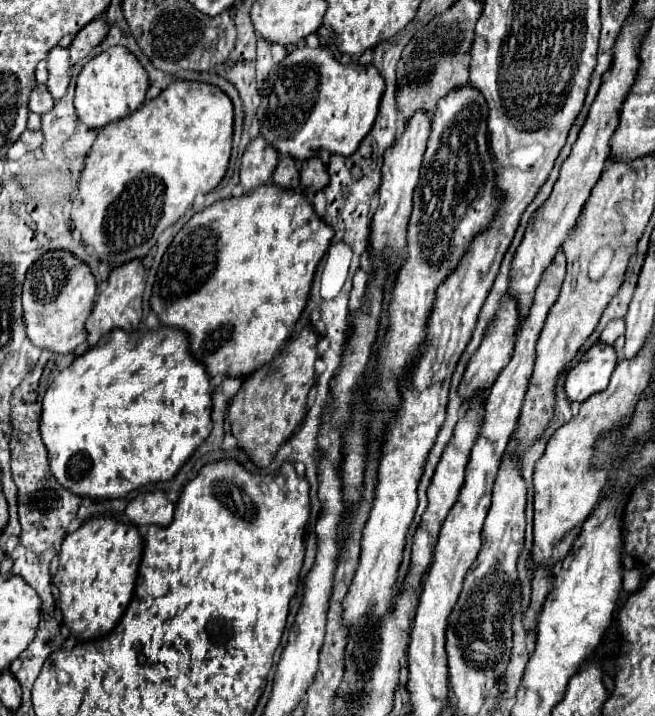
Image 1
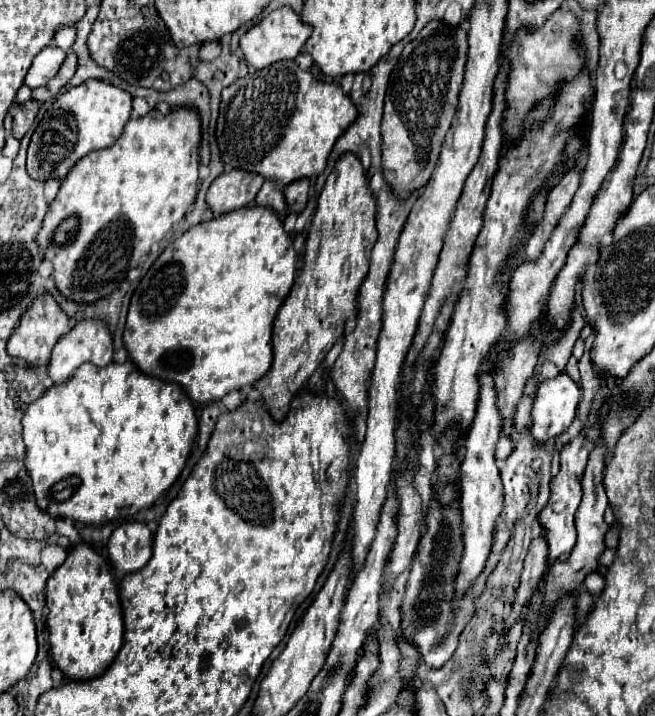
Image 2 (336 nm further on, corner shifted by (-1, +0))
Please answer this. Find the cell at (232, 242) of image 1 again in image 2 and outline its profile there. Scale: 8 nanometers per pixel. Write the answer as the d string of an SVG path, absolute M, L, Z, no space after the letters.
M246 206L192 226L156 258L132 296L124 330L130 360L144 374L180 384L196 404L252 386L270 370L272 322L296 270L294 238L270 208Z

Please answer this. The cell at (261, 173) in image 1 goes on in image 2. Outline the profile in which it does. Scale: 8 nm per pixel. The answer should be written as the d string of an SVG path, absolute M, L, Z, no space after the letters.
M230 170L220 174L206 194L206 202L212 208L214 216L220 216L224 212L250 206L264 184L264 178L260 174L250 174L246 170Z

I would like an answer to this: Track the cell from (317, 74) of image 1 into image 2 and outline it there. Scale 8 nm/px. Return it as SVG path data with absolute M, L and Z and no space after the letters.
M282 60L264 70L256 70L254 74L250 72L222 90L216 134L222 150L224 170L244 168L248 172L262 174L264 178L272 178L282 186L290 184L292 180L318 176L326 168L334 142L346 132L346 126L350 126L354 118L358 118L358 106L350 102L350 96L344 94L340 84L314 78L310 70L302 70L294 60Z

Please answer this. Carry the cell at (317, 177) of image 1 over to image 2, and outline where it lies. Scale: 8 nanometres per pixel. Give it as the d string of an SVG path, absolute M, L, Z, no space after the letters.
M302 178L298 182L290 182L290 186L284 188L284 196L288 202L288 208L292 212L302 212L306 202L308 202L308 188L310 188L310 180Z

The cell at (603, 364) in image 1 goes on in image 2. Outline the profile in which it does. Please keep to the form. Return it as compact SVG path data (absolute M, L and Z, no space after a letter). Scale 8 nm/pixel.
M566 372L538 384L532 404L532 436L538 442L560 436L574 420L582 388Z

